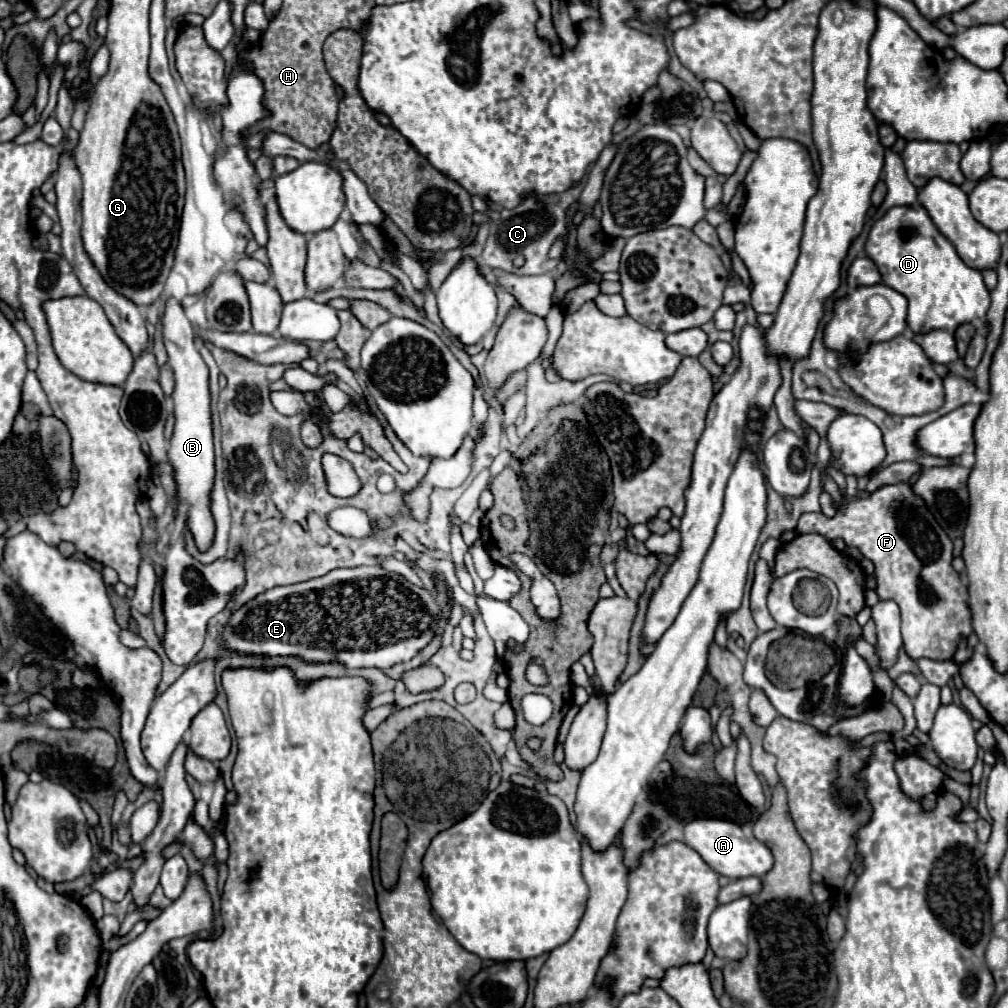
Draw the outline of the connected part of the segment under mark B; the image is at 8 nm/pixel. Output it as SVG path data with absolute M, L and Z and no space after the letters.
M167 297L165 313L161 319L161 335L163 345L169 355L169 365L175 373L175 431L169 447L169 463L175 469L175 481L179 485L179 497L183 497L189 505L187 523L195 537L195 543L201 551L207 551L213 541L213 517L209 511L209 493L213 487L215 475L215 455L213 455L213 433L211 433L211 409L209 409L209 369L195 347L195 333L185 315L185 309L179 299Z

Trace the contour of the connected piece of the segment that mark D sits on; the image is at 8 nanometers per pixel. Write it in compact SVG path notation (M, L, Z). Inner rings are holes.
M921 203L889 209L873 225L873 229L869 233L869 241L865 245L865 251L879 267L883 283L907 297L907 301L909 301L907 323L911 327L911 331L927 333L931 329L957 329L961 323L985 319L985 313L989 309L989 291L983 283L981 271L971 269L963 263L963 259L957 255L955 247L933 225L933 221L929 219L929 215Z

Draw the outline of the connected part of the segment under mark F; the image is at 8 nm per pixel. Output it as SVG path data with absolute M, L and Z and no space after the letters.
M907 481L881 487L867 499L845 501L843 511L835 517L825 517L823 513L805 513L799 519L797 533L817 533L825 539L841 537L847 547L857 547L865 559L875 565L875 579L877 579L877 595L879 599L895 601L901 609L903 619L903 649L911 659L927 657L933 661L947 661L955 655L959 643L971 635L971 613L967 607L967 587L961 583L959 575L951 567L953 559L953 543L947 533L939 527L923 499L915 495L913 485Z

